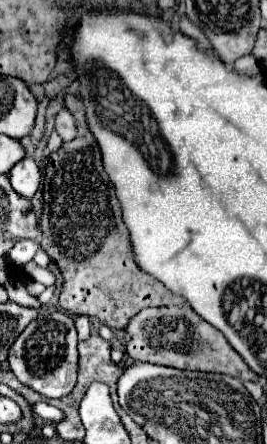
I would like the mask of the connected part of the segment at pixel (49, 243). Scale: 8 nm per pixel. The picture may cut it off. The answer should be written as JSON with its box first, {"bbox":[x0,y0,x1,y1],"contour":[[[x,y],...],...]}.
{"bbox":[41,93,185,331],"contour":[[[65,93],[63,101],[75,113],[79,129],[73,141],[63,143],[47,159],[41,213],[41,249],[63,275],[59,305],[71,315],[85,313],[115,331],[125,329],[129,319],[145,307],[183,305],[185,299],[181,295],[171,293],[135,263],[129,229],[121,217],[121,203],[103,169],[101,149],[87,127],[83,99]]]}

